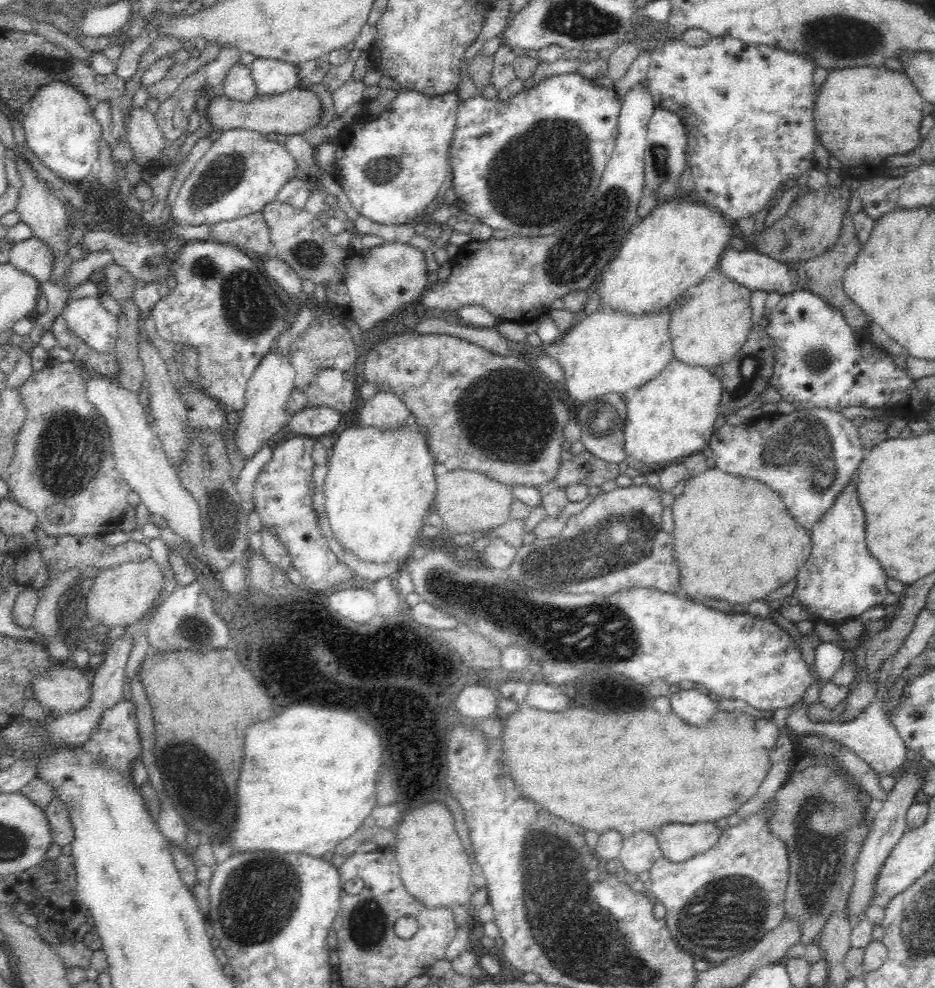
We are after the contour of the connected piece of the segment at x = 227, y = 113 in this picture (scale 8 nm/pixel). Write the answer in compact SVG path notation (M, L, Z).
M293 88L283 92L282 94L260 95L256 94L254 98L242 102L234 100L228 96L217 95L210 98L206 105L204 116L208 118L214 130L230 130L233 128L250 129L269 137L277 136L278 134L302 134L304 130L318 125L320 118L320 99L314 91L306 88Z

